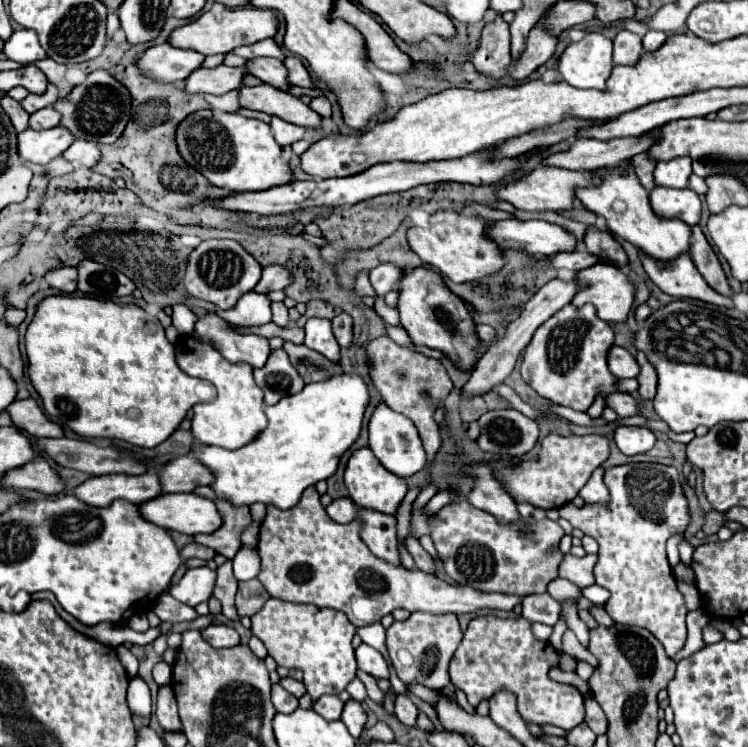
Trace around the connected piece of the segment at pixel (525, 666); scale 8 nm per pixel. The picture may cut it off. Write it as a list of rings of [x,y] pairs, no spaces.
[[[478,616],[470,622],[468,630],[464,632],[464,640],[454,652],[450,662],[450,680],[468,696],[468,702],[474,708],[482,700],[492,698],[496,692],[506,690],[516,696],[516,706],[524,722],[536,726],[552,724],[572,730],[584,722],[584,698],[574,686],[550,680],[548,670],[558,668],[558,662],[558,650],[532,634],[530,620]]]

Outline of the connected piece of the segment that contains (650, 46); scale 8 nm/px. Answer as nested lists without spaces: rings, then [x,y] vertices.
[[[650,30],[646,36],[644,36],[644,50],[646,52],[654,52],[654,50],[658,50],[664,42],[666,42],[666,34],[664,32],[658,32],[658,30]]]

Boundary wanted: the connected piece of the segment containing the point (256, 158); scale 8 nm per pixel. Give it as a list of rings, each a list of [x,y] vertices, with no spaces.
[[[198,110],[190,114],[178,126],[176,144],[182,158],[192,168],[206,176],[214,186],[230,192],[258,192],[294,180],[290,164],[282,158],[282,148],[274,140],[270,126],[262,120],[244,118],[238,112]]]

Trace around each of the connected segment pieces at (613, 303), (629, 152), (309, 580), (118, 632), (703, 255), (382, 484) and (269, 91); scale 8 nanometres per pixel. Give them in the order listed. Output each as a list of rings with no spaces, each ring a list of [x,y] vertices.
[[[596,264],[578,272],[576,278],[584,282],[586,288],[574,296],[574,306],[594,304],[598,318],[604,322],[626,322],[636,286],[622,268],[614,264]]]
[[[652,136],[638,138],[612,138],[612,140],[594,140],[594,138],[576,138],[574,144],[542,160],[544,166],[564,168],[564,170],[598,170],[618,166],[640,152],[646,152],[656,140]]]
[[[314,486],[306,488],[300,502],[290,510],[280,510],[278,506],[268,504],[256,552],[262,566],[258,580],[272,598],[344,612],[356,628],[366,624],[358,620],[350,610],[350,600],[354,596],[372,598],[378,602],[378,606],[374,608],[374,620],[380,620],[396,608],[404,608],[408,612],[420,610],[430,614],[470,614],[478,610],[508,612],[516,604],[522,604],[524,598],[512,594],[486,594],[470,586],[446,584],[444,580],[432,574],[424,574],[416,568],[406,570],[400,564],[382,562],[360,540],[358,520],[350,524],[336,524],[328,518],[324,506],[320,504],[320,494]]]
[[[37,592],[31,594],[33,600],[49,600],[55,607],[56,611],[74,630],[78,630],[80,634],[96,640],[96,642],[102,642],[104,646],[120,646],[120,644],[138,644],[138,646],[146,646],[146,644],[152,644],[158,636],[160,636],[160,628],[150,628],[146,630],[144,634],[138,634],[134,632],[130,626],[126,624],[112,624],[112,622],[104,622],[104,624],[98,624],[98,626],[82,626],[82,622],[78,622],[76,618],[70,618],[70,614],[66,614],[64,609],[57,601],[54,594],[51,592]]]
[[[692,226],[692,244],[690,244],[690,256],[694,266],[698,268],[698,272],[702,274],[702,278],[708,282],[710,288],[714,288],[716,292],[724,294],[724,296],[732,296],[732,290],[728,286],[728,280],[724,276],[724,270],[712,250],[712,246],[708,244],[706,236],[702,234],[700,226]]]
[[[360,448],[352,454],[352,458],[348,460],[348,468],[344,472],[344,482],[348,486],[350,498],[360,506],[360,508],[370,508],[388,516],[396,516],[398,506],[402,504],[406,492],[408,492],[408,482],[396,474],[392,474],[390,470],[386,470],[378,458],[372,454],[370,448]]]
[[[260,84],[254,88],[240,88],[240,106],[250,108],[250,110],[260,110],[266,112],[268,116],[278,116],[290,124],[298,124],[304,128],[318,128],[320,126],[320,114],[316,114],[310,106],[306,106],[302,100],[296,96],[274,90],[272,86]]]

